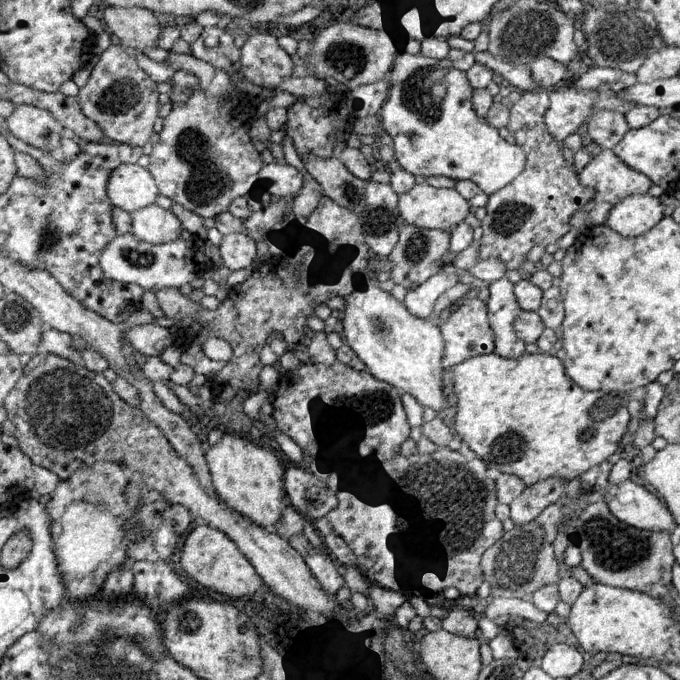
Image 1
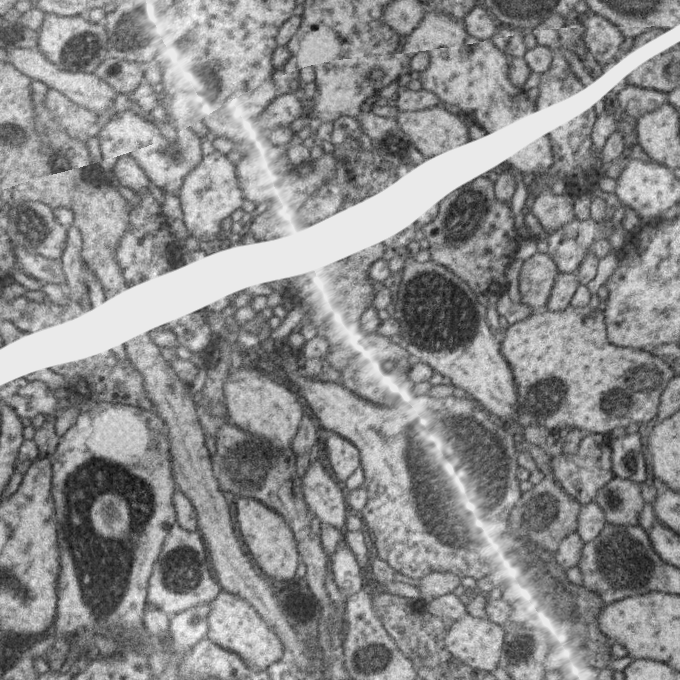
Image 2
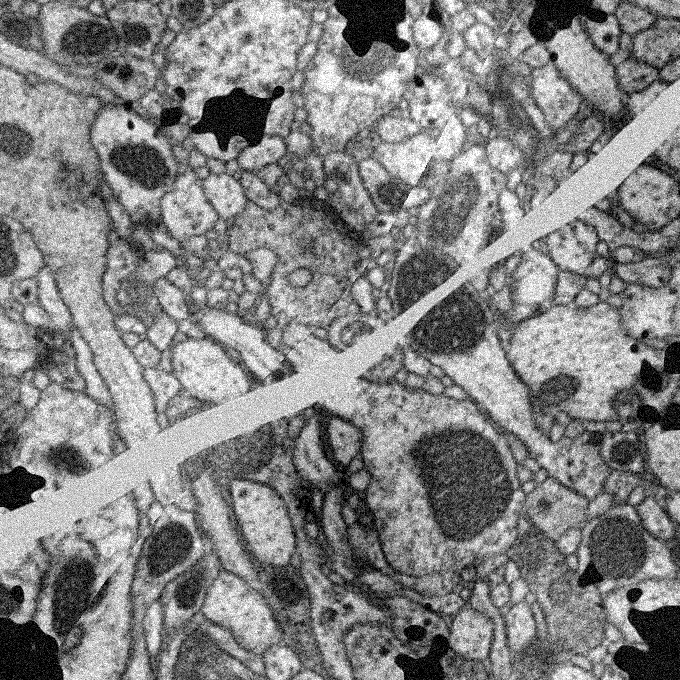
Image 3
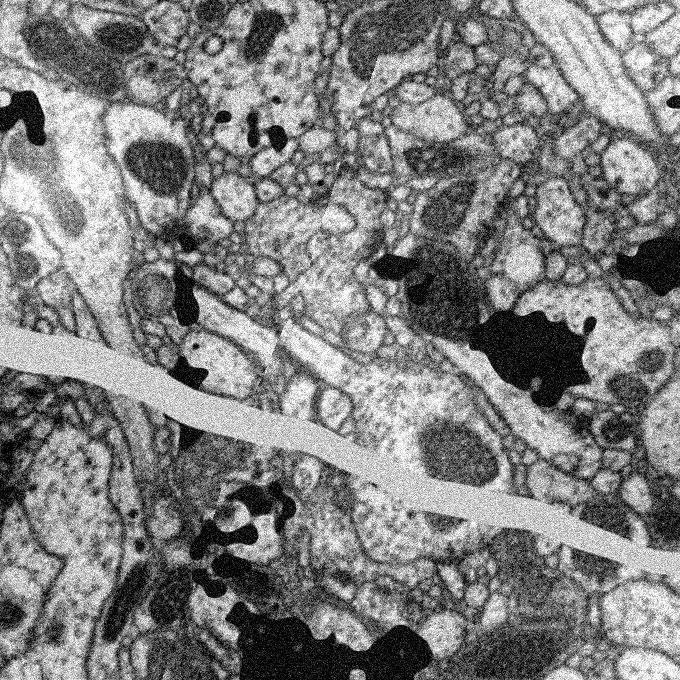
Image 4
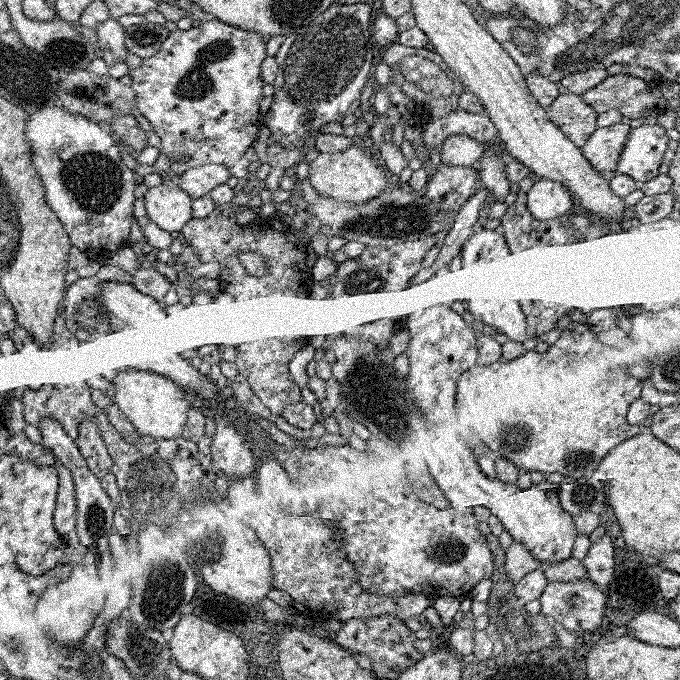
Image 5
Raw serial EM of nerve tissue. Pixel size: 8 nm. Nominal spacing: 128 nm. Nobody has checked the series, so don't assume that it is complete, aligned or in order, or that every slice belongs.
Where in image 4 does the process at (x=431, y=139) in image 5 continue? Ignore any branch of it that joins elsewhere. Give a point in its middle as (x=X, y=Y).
(x=551, y=82)

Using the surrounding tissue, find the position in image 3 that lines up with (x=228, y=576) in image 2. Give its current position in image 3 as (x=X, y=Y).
(x=220, y=554)

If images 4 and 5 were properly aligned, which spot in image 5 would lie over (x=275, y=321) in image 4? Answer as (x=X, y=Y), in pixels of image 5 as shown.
(x=218, y=368)

